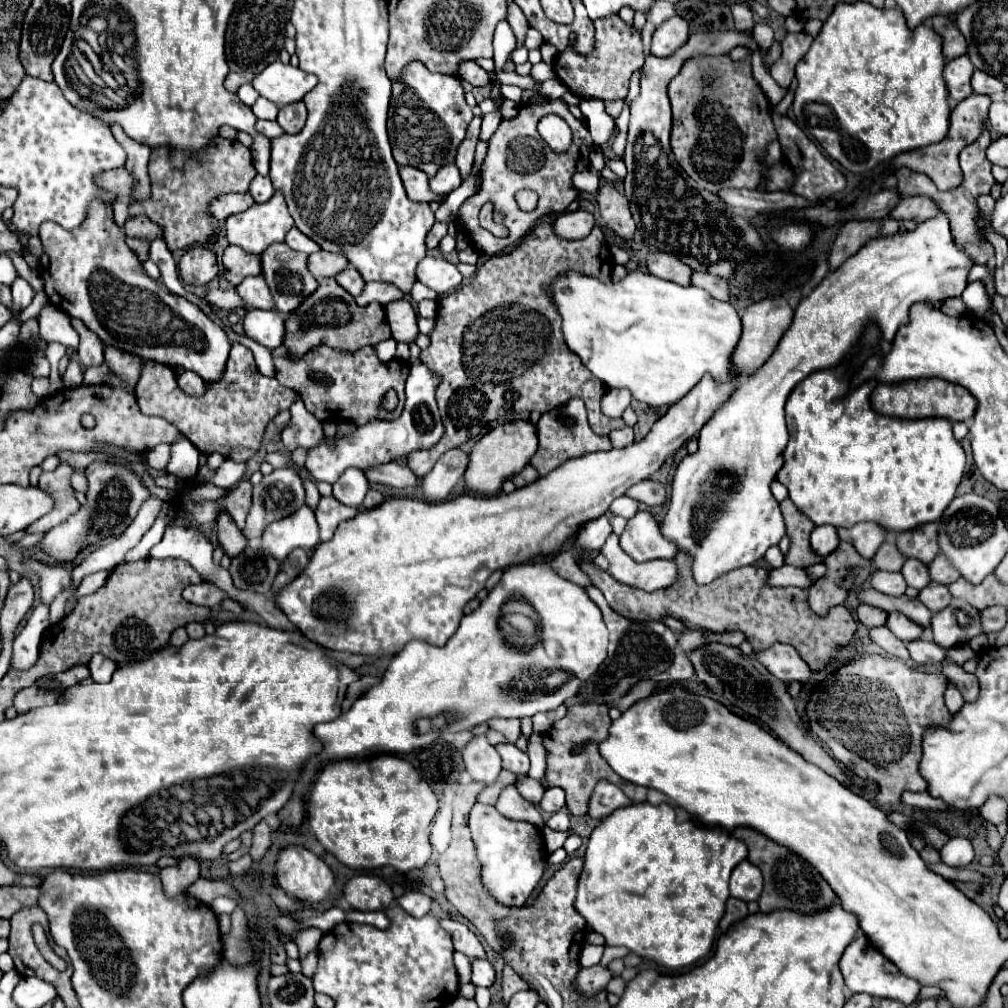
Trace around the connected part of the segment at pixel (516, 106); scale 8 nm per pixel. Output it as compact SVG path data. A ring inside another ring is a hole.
M502 96L502 103L499 106L499 111L503 119L511 119L517 116L521 105L519 103L512 102Z

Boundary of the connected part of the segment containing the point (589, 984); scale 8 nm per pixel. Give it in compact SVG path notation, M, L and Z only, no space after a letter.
M593 966L593 968L581 968L577 978L575 978L575 990L583 994L585 998L593 998L601 990L605 990L607 982L611 980L611 972L603 966Z

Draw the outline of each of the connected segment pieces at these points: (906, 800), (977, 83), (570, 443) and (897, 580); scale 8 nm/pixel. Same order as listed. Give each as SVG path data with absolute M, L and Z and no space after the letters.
M903 792L901 794L901 802L907 806L917 806L917 808L925 808L925 810L943 810L943 802L939 802L937 798L931 798L927 792Z
M975 70L973 72L971 86L973 86L975 94L989 94L989 96L1005 90L1005 84L999 82L999 78L993 78L987 72L983 72L983 70Z
M579 398L569 400L567 404L543 414L537 422L537 436L539 436L539 450L531 458L531 466L539 472L539 476L547 476L551 470L561 466L565 460L575 456L583 456L597 450L611 450L611 442L607 436L597 436L587 424L585 404Z
M873 572L871 576L871 588L879 590L881 594L889 596L901 596L907 588L903 576L899 572Z

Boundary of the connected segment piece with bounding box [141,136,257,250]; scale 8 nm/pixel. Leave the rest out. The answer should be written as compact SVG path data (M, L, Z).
M217 136L203 152L199 152L199 164L195 160L187 162L185 170L175 170L169 162L167 148L155 148L149 160L149 176L151 176L151 198L141 202L145 214L163 226L165 242L169 250L187 248L193 244L211 244L215 238L217 222L209 216L207 204L211 198L227 192L247 192L251 178L255 178L257 170L251 160L251 150L243 146L239 140L231 142Z

